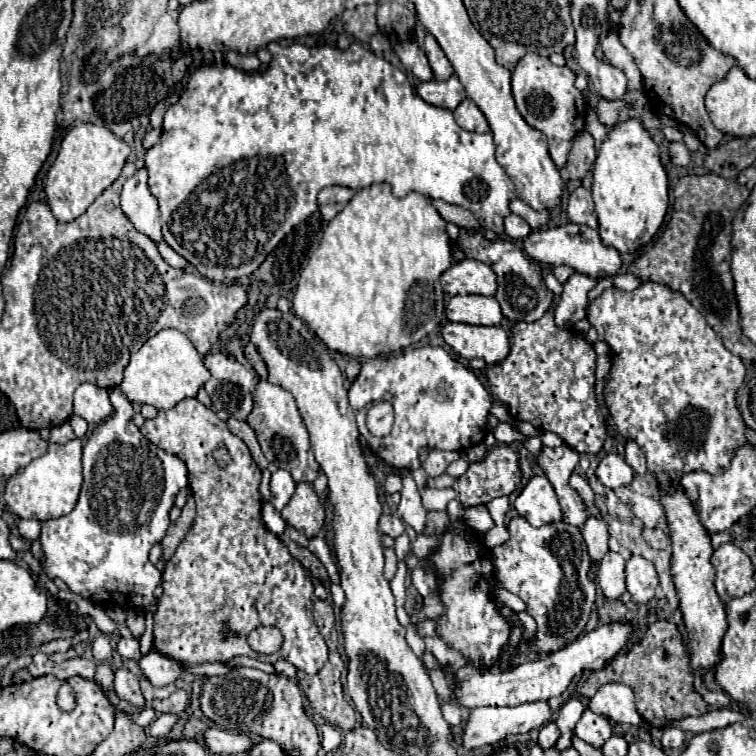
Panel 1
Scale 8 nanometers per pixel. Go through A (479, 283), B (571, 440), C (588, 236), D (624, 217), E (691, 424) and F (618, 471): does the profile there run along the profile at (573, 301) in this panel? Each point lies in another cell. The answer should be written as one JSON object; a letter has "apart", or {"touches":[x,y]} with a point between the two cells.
{"A":"apart","B":{"touches":[558,324]},"C":{"touches":[586,274]},"D":"apart","E":{"touches":[587,311]},"F":"apart"}

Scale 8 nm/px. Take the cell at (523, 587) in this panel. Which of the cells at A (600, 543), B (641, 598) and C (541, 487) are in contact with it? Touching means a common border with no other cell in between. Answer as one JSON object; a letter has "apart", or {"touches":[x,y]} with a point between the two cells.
{"A":{"touches":[586,547]},"B":"apart","C":{"touches":[538,526]}}

